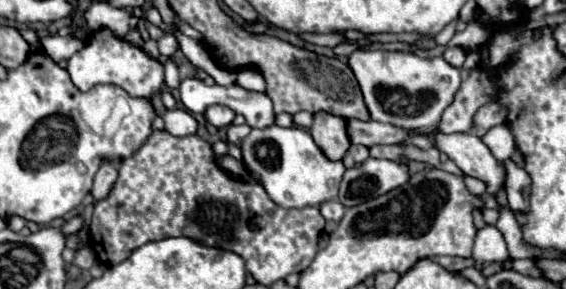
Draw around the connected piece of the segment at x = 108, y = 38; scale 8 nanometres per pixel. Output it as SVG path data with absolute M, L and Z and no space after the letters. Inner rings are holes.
M101 27L93 35L89 35L83 49L79 49L67 61L67 71L77 89L89 91L95 85L117 85L125 89L131 97L145 97L151 101L155 95L163 91L163 65L149 57L141 47L133 47L125 39L119 39L111 29Z

